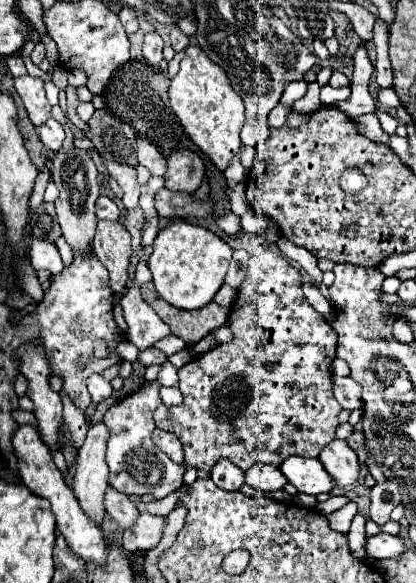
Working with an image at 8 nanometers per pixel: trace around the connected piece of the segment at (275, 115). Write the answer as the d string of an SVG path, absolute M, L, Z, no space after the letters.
M276 105L276 107L270 111L270 115L268 115L268 127L270 127L270 129L276 129L278 125L284 125L288 113L290 113L290 107Z

